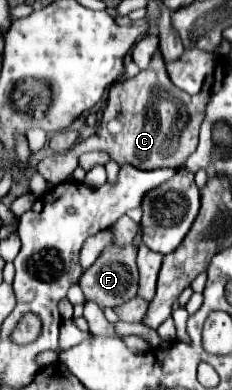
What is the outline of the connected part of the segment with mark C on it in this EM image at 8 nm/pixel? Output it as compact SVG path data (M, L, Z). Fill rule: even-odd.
M157 53L147 71L141 71L137 77L111 87L97 133L79 141L67 153L45 157L45 161L39 163L39 173L47 183L59 185L75 171L77 157L85 151L107 151L119 165L129 163L137 169L181 167L183 161L197 149L199 125L203 117L205 105L187 105L183 97L169 97L169 75L161 73L161 55Z

